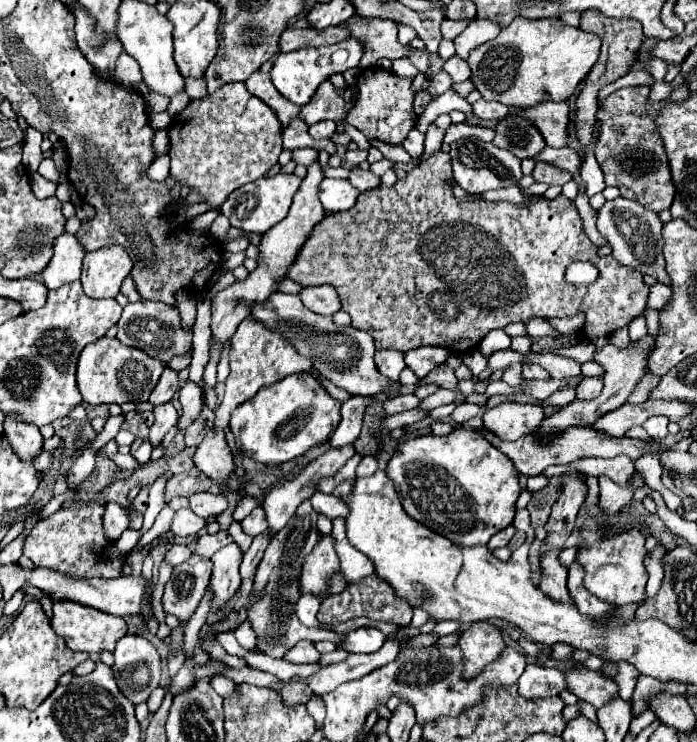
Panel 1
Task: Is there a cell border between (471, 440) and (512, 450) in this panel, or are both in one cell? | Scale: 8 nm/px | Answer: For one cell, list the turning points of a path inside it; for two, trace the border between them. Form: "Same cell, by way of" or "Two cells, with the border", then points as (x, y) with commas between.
Two cells, with the border (482, 430), (482, 434), (489, 440), (489, 443), (496, 447), (503, 455), (506, 455), (512, 461), (512, 466), (515, 466), (515, 469), (520, 474)

